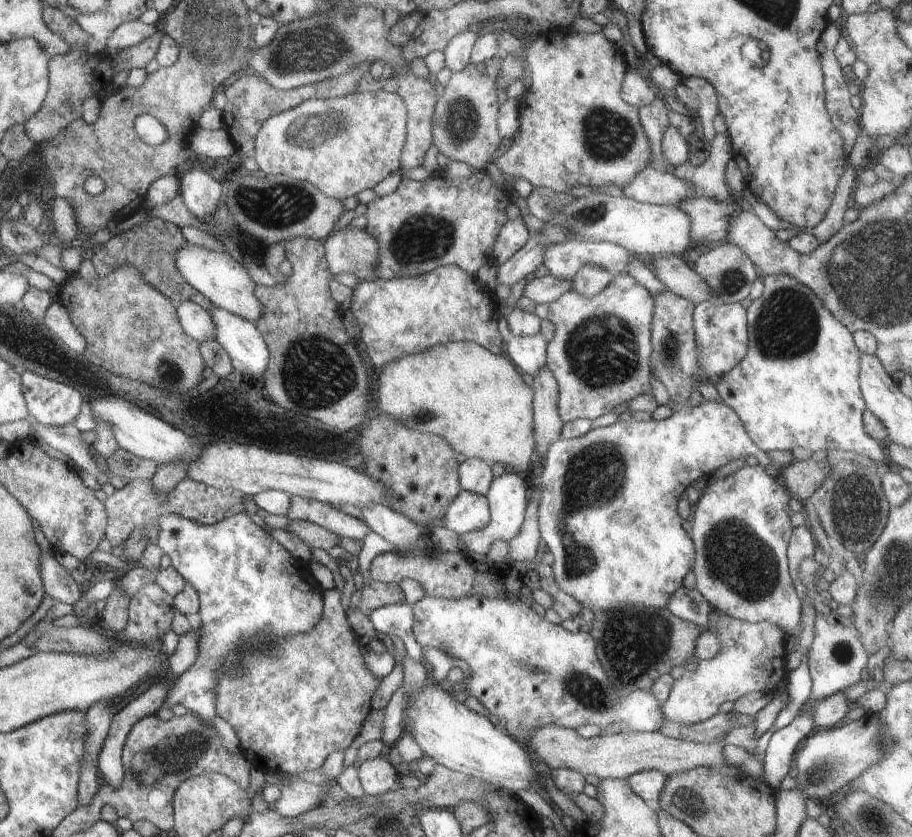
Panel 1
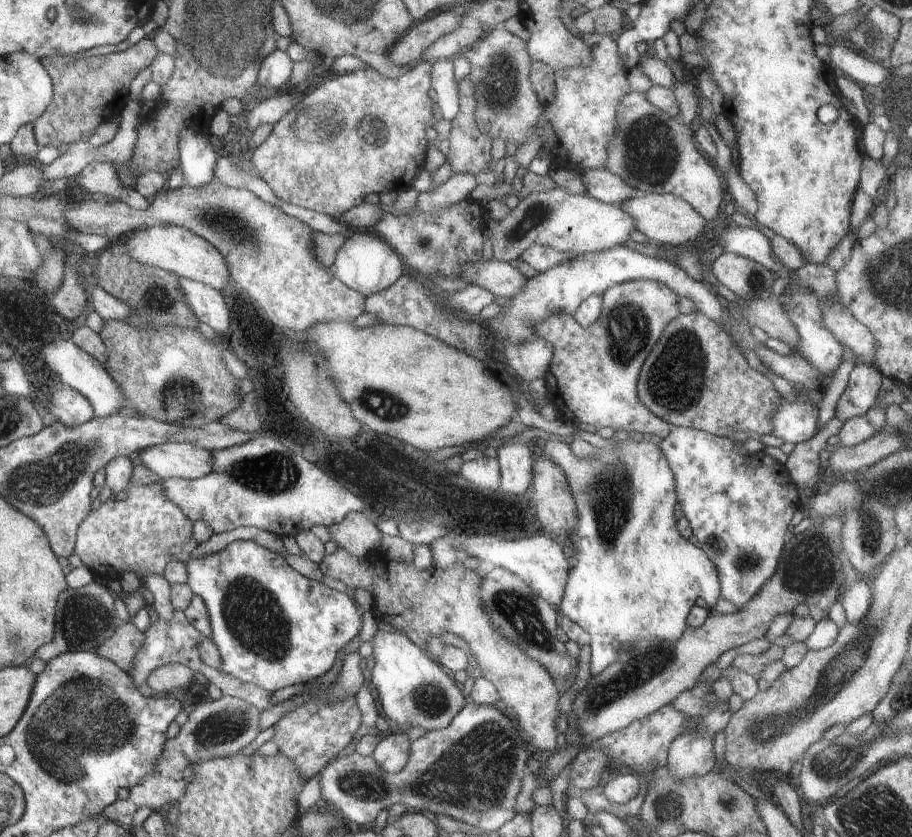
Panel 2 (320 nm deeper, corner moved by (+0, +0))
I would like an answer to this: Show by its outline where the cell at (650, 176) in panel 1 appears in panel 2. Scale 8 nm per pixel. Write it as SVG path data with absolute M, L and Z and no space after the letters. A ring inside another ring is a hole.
M586 169L579 173L586 194L607 205L609 203L620 205L625 200L646 195L646 193L632 188L623 178L606 169Z

